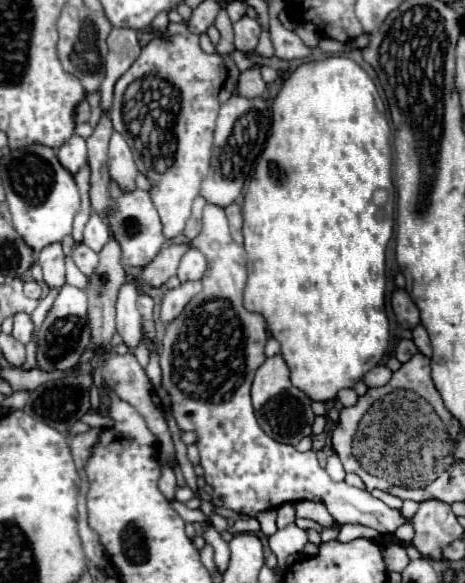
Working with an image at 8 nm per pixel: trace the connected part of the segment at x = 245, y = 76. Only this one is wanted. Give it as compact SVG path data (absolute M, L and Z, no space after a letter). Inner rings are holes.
M252 66L244 72L240 72L240 78L238 78L238 92L246 98L256 98L256 96L262 96L262 92L266 90L266 82L262 80L262 74L260 74L260 66Z

